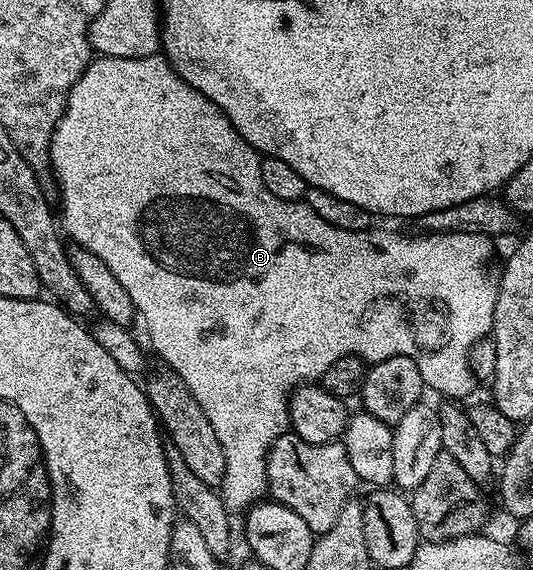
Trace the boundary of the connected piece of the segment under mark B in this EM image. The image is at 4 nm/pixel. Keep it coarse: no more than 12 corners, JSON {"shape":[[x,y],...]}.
{"shape":[[159,54],[51,137],[93,252],[268,493],[291,393],[463,400],[492,242],[333,228]]}

